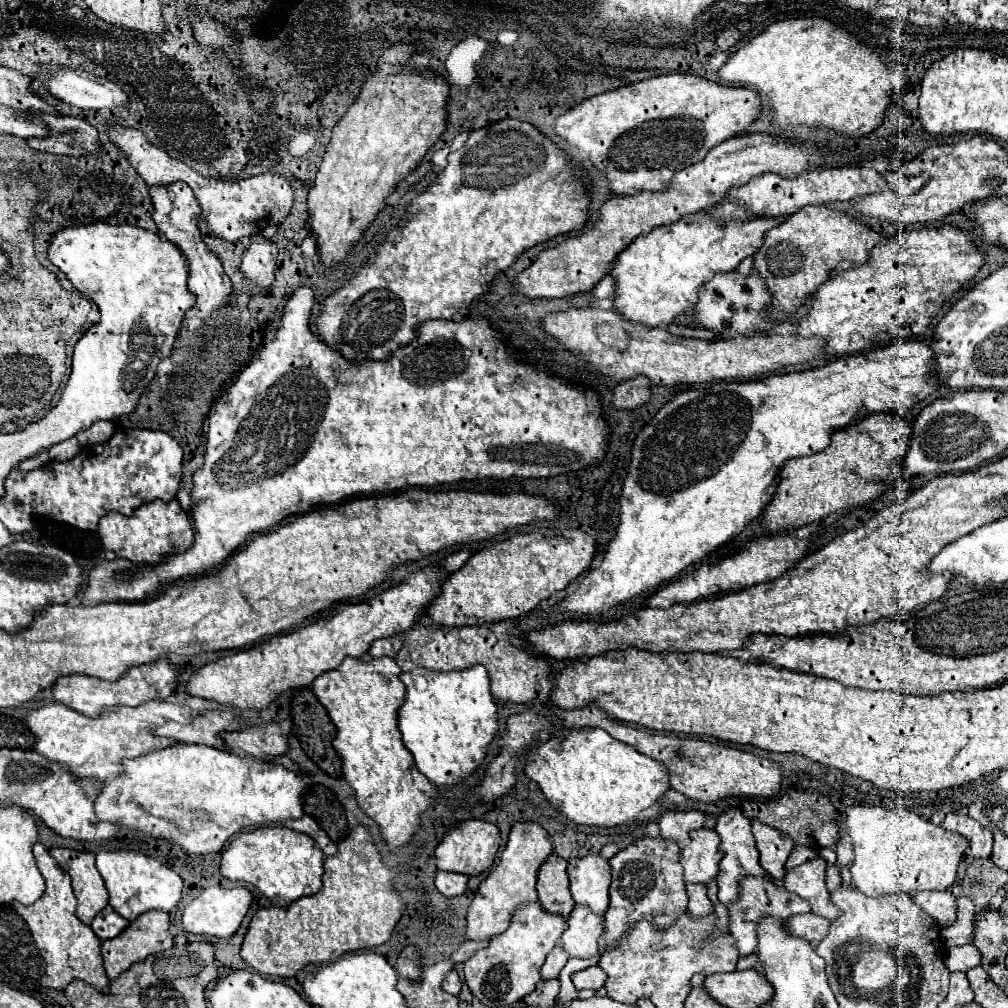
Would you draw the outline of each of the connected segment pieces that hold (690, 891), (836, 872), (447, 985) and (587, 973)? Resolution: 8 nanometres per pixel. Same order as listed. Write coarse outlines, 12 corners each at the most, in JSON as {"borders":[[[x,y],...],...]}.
{"borders":[[[686,882],[688,910],[704,916],[714,910],[702,884]],[[840,866],[826,868],[826,886],[834,892],[840,886]],[[456,970],[446,974],[444,992],[458,996],[462,982]],[[590,966],[572,976],[576,990],[600,990],[606,974]]]}

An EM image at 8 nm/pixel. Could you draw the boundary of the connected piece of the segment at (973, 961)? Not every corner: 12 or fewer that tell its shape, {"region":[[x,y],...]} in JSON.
{"region":[[972,944],[946,950],[944,966],[950,972],[966,972],[980,966]]}

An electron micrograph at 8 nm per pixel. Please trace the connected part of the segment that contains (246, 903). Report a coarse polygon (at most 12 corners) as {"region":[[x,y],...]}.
{"region":[[244,886],[206,888],[182,914],[186,932],[232,936],[252,894]]}

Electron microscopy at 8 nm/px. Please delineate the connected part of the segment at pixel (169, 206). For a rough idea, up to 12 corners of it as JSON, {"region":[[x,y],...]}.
{"region":[[184,182],[150,186],[160,234],[184,252],[186,318],[208,320],[232,282],[198,228],[200,204]]}

